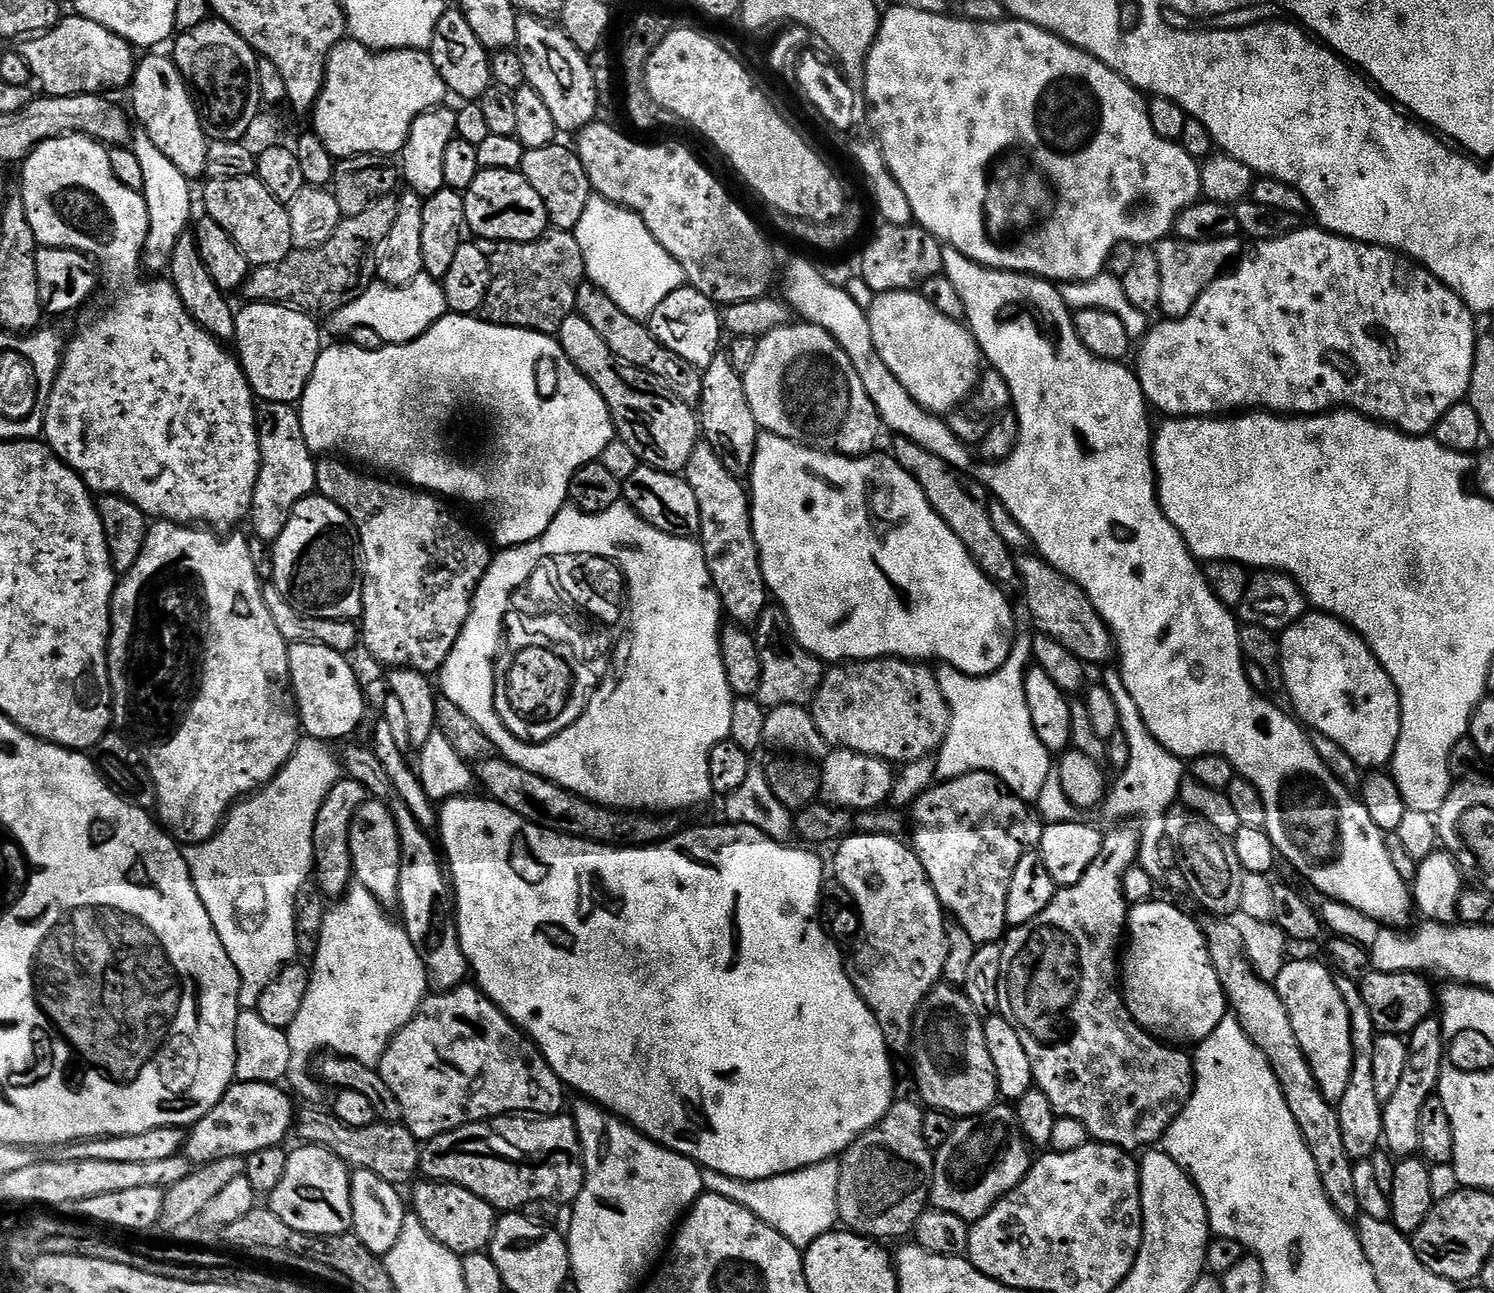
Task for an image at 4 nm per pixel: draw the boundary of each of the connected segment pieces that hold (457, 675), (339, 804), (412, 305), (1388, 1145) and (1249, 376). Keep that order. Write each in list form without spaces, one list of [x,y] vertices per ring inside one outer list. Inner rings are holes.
[[[623,502],[595,514],[581,512],[575,506],[565,506],[554,522],[550,522],[546,534],[529,544],[519,544],[516,548],[506,548],[493,555],[482,582],[476,587],[471,614],[460,631],[458,642],[454,642],[454,650],[450,650],[438,673],[439,687],[442,694],[450,698],[454,706],[459,706],[474,721],[474,726],[486,734],[486,738],[490,738],[493,749],[510,763],[544,776],[559,788],[605,808],[676,814],[681,811],[679,808],[692,808],[695,804],[707,802],[710,797],[710,750],[714,750],[718,742],[727,740],[730,734],[734,697],[730,682],[726,682],[726,670],[722,670],[720,616],[722,620],[720,596],[712,586],[704,549],[695,539],[662,534],[662,530],[650,526]],[[540,552],[601,552],[604,556],[616,556],[621,562],[602,562],[592,556],[588,577],[596,572],[608,572],[608,576],[612,576],[612,588],[622,588],[622,562],[626,562],[626,570],[632,580],[632,617],[636,620],[632,664],[625,667],[623,682],[615,690],[595,699],[592,709],[582,714],[578,722],[548,720],[548,724],[524,724],[524,720],[500,720],[504,712],[496,712],[496,672],[492,672],[492,655],[496,653],[501,635],[496,626],[509,615],[508,602],[517,595],[516,584],[536,568]]]
[[[340,779],[326,794],[322,806],[318,810],[318,818],[314,822],[314,838],[312,839],[312,863],[314,865],[314,884],[321,888],[331,898],[340,898],[353,883],[354,873],[352,871],[352,855],[350,854],[350,826],[354,822],[354,814],[358,814],[360,807],[370,798],[368,789],[362,786],[362,782]]]
[[[422,274],[418,278],[414,278],[414,282],[410,282],[401,288],[392,288],[388,284],[372,282],[372,285],[364,293],[361,291],[357,295],[354,302],[350,302],[339,308],[338,311],[331,313],[327,320],[328,328],[336,335],[333,336],[336,338],[347,337],[358,326],[370,326],[370,330],[374,330],[374,334],[378,334],[378,338],[382,338],[385,344],[408,344],[426,330],[430,330],[430,326],[434,326],[434,322],[438,322],[447,312],[448,303],[446,302],[443,283],[433,276]]]
[[[1429,1018],[1418,1022],[1411,1036],[1407,1037],[1408,1061],[1399,1081],[1398,1090],[1383,1103],[1383,1147],[1393,1157],[1412,1158],[1420,1151],[1421,1132],[1418,1130],[1418,1118],[1422,1118],[1422,1106],[1439,1089],[1442,1066],[1446,1059],[1444,1054],[1444,1031],[1439,1019]]]
[[[1301,226],[1297,228],[1295,232],[1291,232],[1289,236],[1283,236],[1277,240],[1259,241],[1259,243],[1253,247],[1256,249],[1249,254],[1248,260],[1241,259],[1239,263],[1235,265],[1235,268],[1237,267],[1236,272],[1229,271],[1227,274],[1221,275],[1203,292],[1203,294],[1201,294],[1196,303],[1195,310],[1192,311],[1189,316],[1184,316],[1181,320],[1165,319],[1163,321],[1164,324],[1158,325],[1157,328],[1155,325],[1155,327],[1143,337],[1143,340],[1145,339],[1144,345],[1141,346],[1140,353],[1136,356],[1134,371],[1137,378],[1140,379],[1140,385],[1144,391],[1145,400],[1148,401],[1149,405],[1151,405],[1155,411],[1157,408],[1158,411],[1165,412],[1163,415],[1168,418],[1212,418],[1217,414],[1232,414],[1240,409],[1263,410],[1268,414],[1291,414],[1296,418],[1307,418],[1317,414],[1327,414],[1333,410],[1351,410],[1360,413],[1361,416],[1368,417],[1369,420],[1375,420],[1385,426],[1391,426],[1401,433],[1410,436],[1423,436],[1431,433],[1433,429],[1435,429],[1438,418],[1442,418],[1442,414],[1446,414],[1446,410],[1450,410],[1450,406],[1461,403],[1461,401],[1467,397],[1470,378],[1474,370],[1474,350],[1476,349],[1478,331],[1476,332],[1477,317],[1462,302],[1462,298],[1458,294],[1451,292],[1434,273],[1428,272],[1425,268],[1421,268],[1419,264],[1401,256],[1399,252],[1392,251],[1391,248],[1380,248],[1377,244],[1363,244],[1357,240],[1350,240],[1346,236],[1336,236],[1333,232],[1326,232],[1319,226],[1311,227],[1312,228]]]

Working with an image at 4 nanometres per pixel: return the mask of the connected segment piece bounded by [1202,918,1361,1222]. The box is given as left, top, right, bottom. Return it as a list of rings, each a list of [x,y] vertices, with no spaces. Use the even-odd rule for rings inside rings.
[[[1208,918],[1208,921],[1203,921],[1202,927],[1208,940],[1212,965],[1218,974],[1218,982],[1222,982],[1231,1015],[1236,1017],[1250,1042],[1254,1042],[1254,1046],[1262,1050],[1266,1062],[1270,1062],[1278,1078],[1278,1086],[1286,1098],[1286,1106],[1290,1106],[1290,1114],[1294,1114],[1294,1122],[1298,1122],[1302,1138],[1310,1150],[1310,1158],[1314,1158],[1314,1166],[1318,1166],[1322,1190],[1326,1190],[1334,1210],[1338,1210],[1342,1219],[1355,1221],[1361,1211],[1354,1186],[1354,1161],[1342,1142],[1337,1105],[1329,1102],[1322,1094],[1314,1078],[1314,1070],[1302,1046],[1298,1046],[1298,1038],[1294,1034],[1294,1026],[1290,1026],[1290,1014],[1286,1014],[1282,998],[1276,993],[1275,987],[1262,979],[1253,968],[1244,953],[1244,943],[1237,928],[1218,918]]]

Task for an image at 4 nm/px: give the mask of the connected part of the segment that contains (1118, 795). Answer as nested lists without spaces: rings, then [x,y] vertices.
[[[1112,670],[1112,672],[1108,672],[1105,674],[1104,677],[1102,677],[1102,683],[1106,690],[1110,690],[1110,694],[1112,697],[1114,697],[1114,702],[1118,706],[1118,714],[1120,715],[1120,731],[1124,733],[1124,737],[1127,738],[1127,740],[1130,742],[1130,762],[1126,765],[1124,769],[1119,773],[1120,776],[1117,778],[1117,780],[1114,780],[1114,783],[1109,787],[1107,793],[1106,793],[1106,799],[1102,805],[1102,812],[1105,812],[1108,816],[1113,816],[1113,821],[1120,822],[1123,821],[1125,818],[1132,818],[1128,816],[1137,816],[1140,821],[1138,821],[1138,827],[1140,830],[1140,854],[1138,857],[1138,864],[1139,867],[1145,868],[1146,871],[1149,872],[1150,875],[1152,875],[1154,878],[1159,877],[1160,868],[1162,869],[1162,861],[1160,859],[1160,844],[1164,839],[1166,838],[1164,835],[1164,831],[1166,830],[1166,817],[1168,817],[1168,811],[1174,807],[1174,805],[1177,803],[1179,794],[1180,794],[1180,783],[1186,779],[1186,764],[1181,757],[1175,756],[1173,752],[1170,750],[1166,750],[1161,746],[1156,739],[1150,734],[1150,730],[1146,726],[1146,722],[1142,718],[1142,714],[1138,710],[1138,705],[1135,704],[1134,698],[1130,698],[1130,690],[1126,690],[1126,686],[1122,682],[1122,678],[1120,677],[1119,671]]]

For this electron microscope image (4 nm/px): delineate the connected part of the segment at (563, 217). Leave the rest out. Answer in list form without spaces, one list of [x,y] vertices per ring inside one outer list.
[[[557,142],[550,146],[527,149],[518,170],[526,182],[538,190],[542,202],[546,202],[549,225],[556,230],[574,230],[586,210],[588,199],[594,193],[580,157],[571,147],[563,148],[562,144]]]

